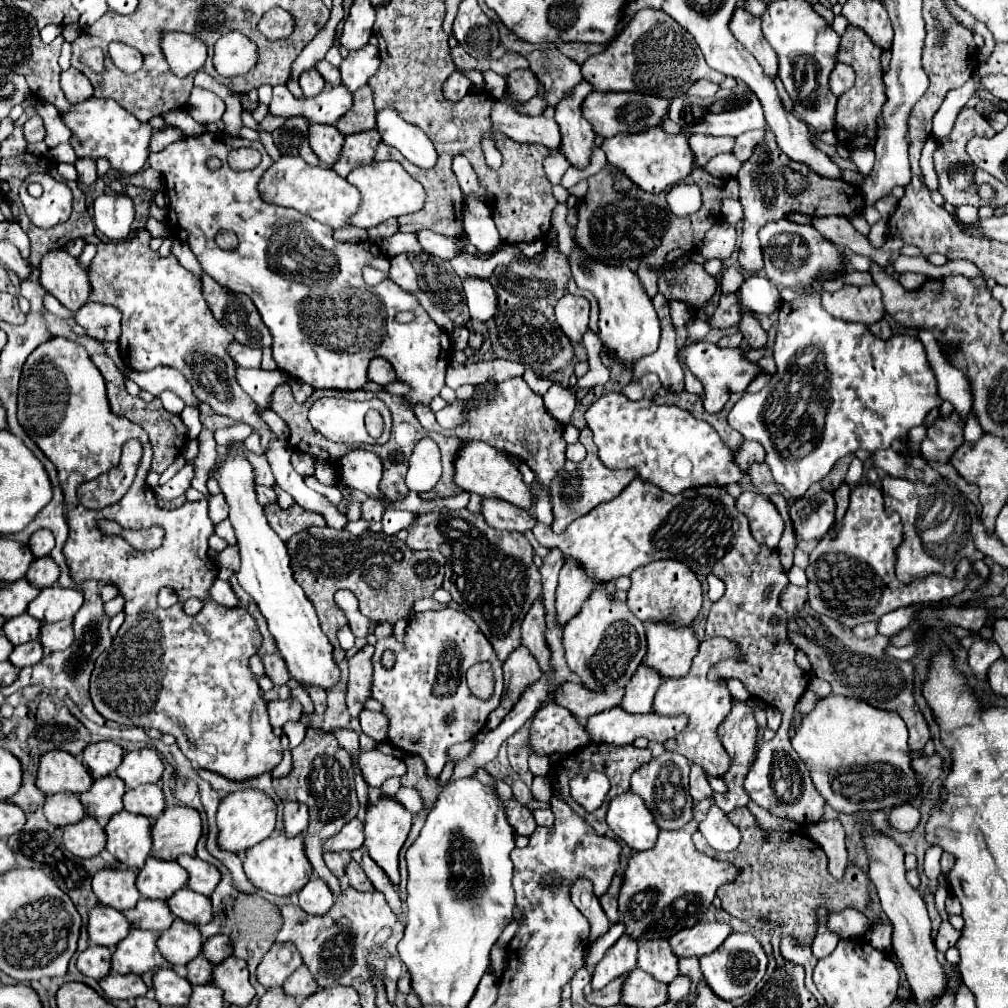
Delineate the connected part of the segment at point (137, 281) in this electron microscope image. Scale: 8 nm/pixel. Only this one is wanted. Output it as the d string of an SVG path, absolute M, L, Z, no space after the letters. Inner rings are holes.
M139 229L133 237L123 239L123 241L99 243L97 255L91 261L89 273L91 273L91 287L93 287L91 301L113 305L123 313L123 321L121 321L123 331L121 331L117 345L119 345L121 359L125 361L125 365L131 371L143 373L143 371L151 371L159 365L173 367L173 369L181 371L183 377L195 387L195 395L203 403L213 405L217 411L221 411L223 415L227 415L235 421L249 423L255 429L255 433L261 435L263 449L265 449L265 439L275 439L271 429L259 417L257 409L253 409L253 401L249 399L249 395L245 395L245 391L237 383L237 377L235 377L237 365L227 351L229 345L233 343L233 335L229 335L229 331L225 331L217 323L217 319L211 315L207 303L201 297L201 281L191 271L187 271L177 261L175 255L161 257L157 251L151 251L147 229Z

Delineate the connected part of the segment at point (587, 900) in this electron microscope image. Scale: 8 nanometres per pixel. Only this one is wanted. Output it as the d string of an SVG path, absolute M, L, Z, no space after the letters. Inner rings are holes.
M581 879L581 881L573 883L571 899L581 909L581 913L587 917L587 921L591 925L591 935L589 935L591 943L595 939L599 939L601 935L605 935L605 931L609 931L611 923L605 917L605 911L601 909L599 899L593 895L593 887L591 887L591 883L587 879Z

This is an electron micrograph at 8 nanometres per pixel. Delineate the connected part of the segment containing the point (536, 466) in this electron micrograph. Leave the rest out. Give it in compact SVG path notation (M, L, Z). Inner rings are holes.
M515 377L515 379L507 379L507 381L499 383L493 395L475 391L473 397L479 401L479 407L471 409L467 413L469 423L465 423L453 431L447 431L447 433L453 433L459 439L479 439L479 441L493 445L495 449L499 449L503 453L519 457L523 463L527 463L535 471L535 477L545 487L549 487L553 475L565 463L567 443L563 441L563 425L557 423L545 411L541 395L533 393L527 387L527 383L523 381L523 377ZM501 397L503 397L503 401L497 401Z

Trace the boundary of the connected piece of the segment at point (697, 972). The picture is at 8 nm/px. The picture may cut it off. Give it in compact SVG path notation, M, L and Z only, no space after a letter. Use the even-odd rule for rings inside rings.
M681 957L679 961L679 971L683 975L689 975L691 981L693 981L693 987L691 987L691 993L689 993L689 999L695 999L695 987L701 979L701 969L699 969L699 957Z

